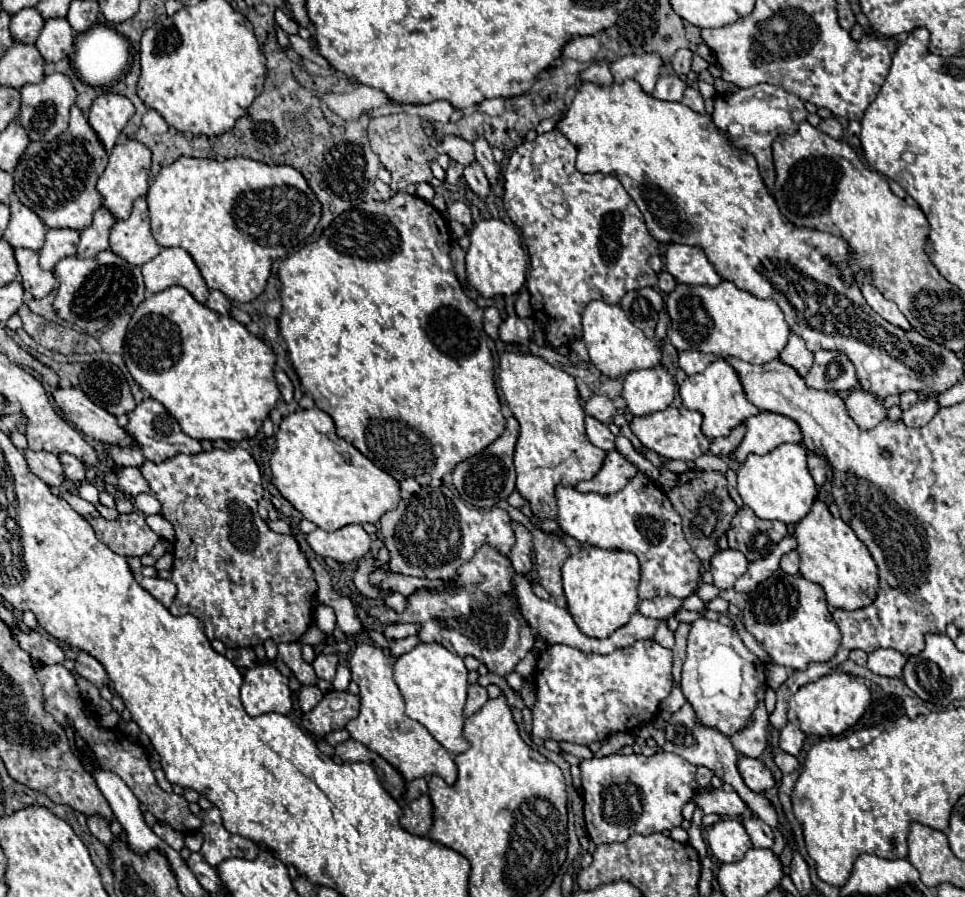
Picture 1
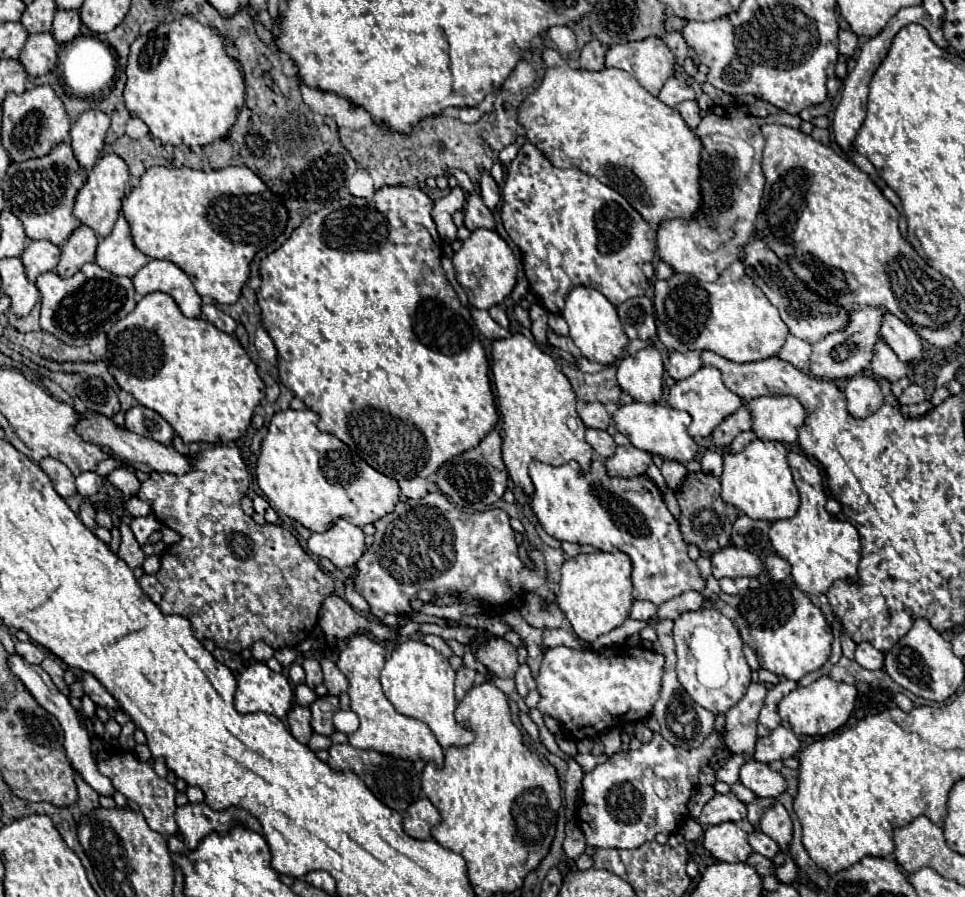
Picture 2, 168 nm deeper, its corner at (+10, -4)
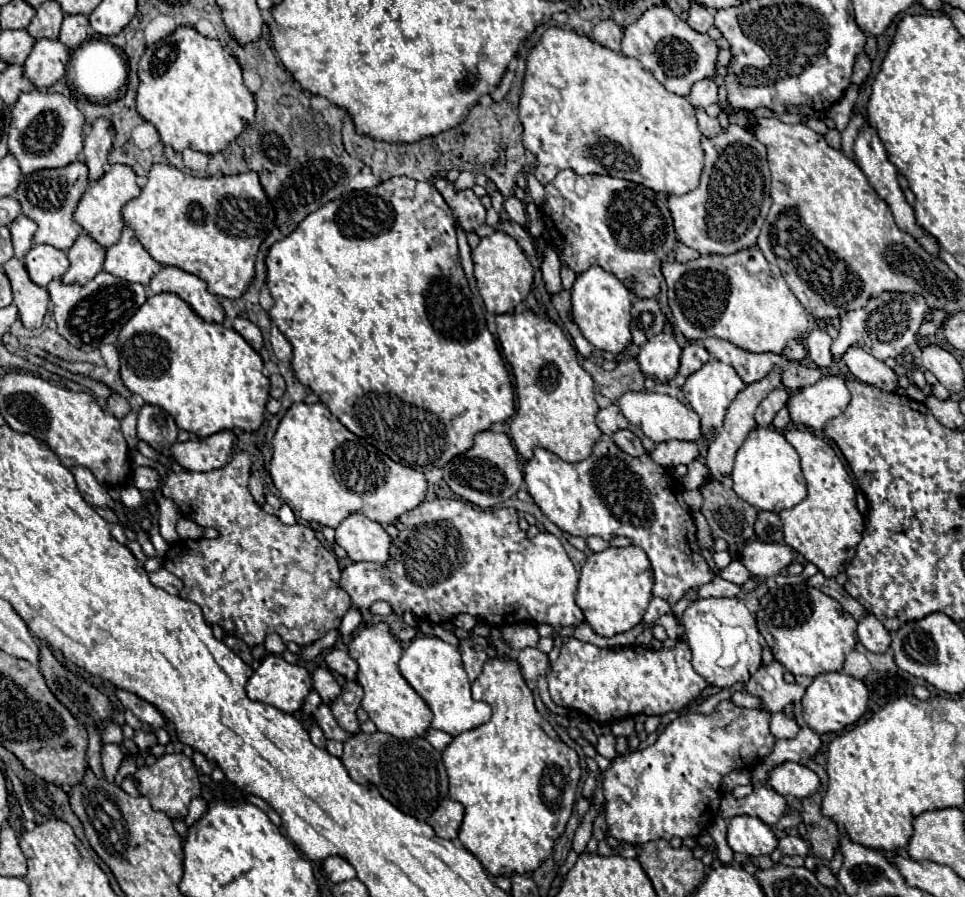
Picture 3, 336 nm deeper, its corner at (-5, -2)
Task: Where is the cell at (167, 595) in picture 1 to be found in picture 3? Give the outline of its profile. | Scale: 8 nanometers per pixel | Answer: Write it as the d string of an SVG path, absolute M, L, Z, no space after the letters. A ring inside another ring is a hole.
M164 567L156 573L150 573L150 583L168 591L170 595L178 595L182 591L182 581L176 575L172 575L170 571L166 571Z

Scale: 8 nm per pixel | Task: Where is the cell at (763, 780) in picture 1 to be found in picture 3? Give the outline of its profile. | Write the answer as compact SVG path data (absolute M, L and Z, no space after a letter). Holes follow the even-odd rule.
M784 763L768 773L766 783L784 797L802 799L816 793L820 779L814 771L800 763Z

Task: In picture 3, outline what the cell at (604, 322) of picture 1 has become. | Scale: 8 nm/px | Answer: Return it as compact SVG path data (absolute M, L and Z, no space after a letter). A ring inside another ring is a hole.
M590 267L582 275L576 277L572 287L572 317L580 327L582 335L602 351L622 353L630 341L630 307L632 307L632 293L612 275L606 273L602 267Z

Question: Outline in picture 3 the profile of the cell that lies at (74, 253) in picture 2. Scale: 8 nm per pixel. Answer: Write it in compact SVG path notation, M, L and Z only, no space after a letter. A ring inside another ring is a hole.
M82 233L76 243L68 249L70 269L62 275L64 283L88 283L98 271L102 271L106 257L106 249L102 245L96 245L88 233Z

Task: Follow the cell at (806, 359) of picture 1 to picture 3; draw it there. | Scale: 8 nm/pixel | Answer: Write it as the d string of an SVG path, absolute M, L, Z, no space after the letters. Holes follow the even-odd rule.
M812 329L806 337L806 351L808 357L818 365L818 367L830 367L832 355L830 355L830 343L832 337L822 331L822 329Z

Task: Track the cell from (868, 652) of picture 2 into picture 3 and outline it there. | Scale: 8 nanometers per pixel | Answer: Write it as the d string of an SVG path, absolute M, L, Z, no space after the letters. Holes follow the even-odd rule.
M866 615L858 623L858 639L872 653L886 653L890 649L890 635L874 615Z

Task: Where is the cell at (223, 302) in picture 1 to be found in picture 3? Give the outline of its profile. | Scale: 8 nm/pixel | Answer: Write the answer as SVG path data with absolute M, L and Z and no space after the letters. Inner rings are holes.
M236 317L236 319L234 319L234 329L236 329L256 351L260 351L260 347L262 347L262 335L260 335L260 329L258 329L252 321Z

